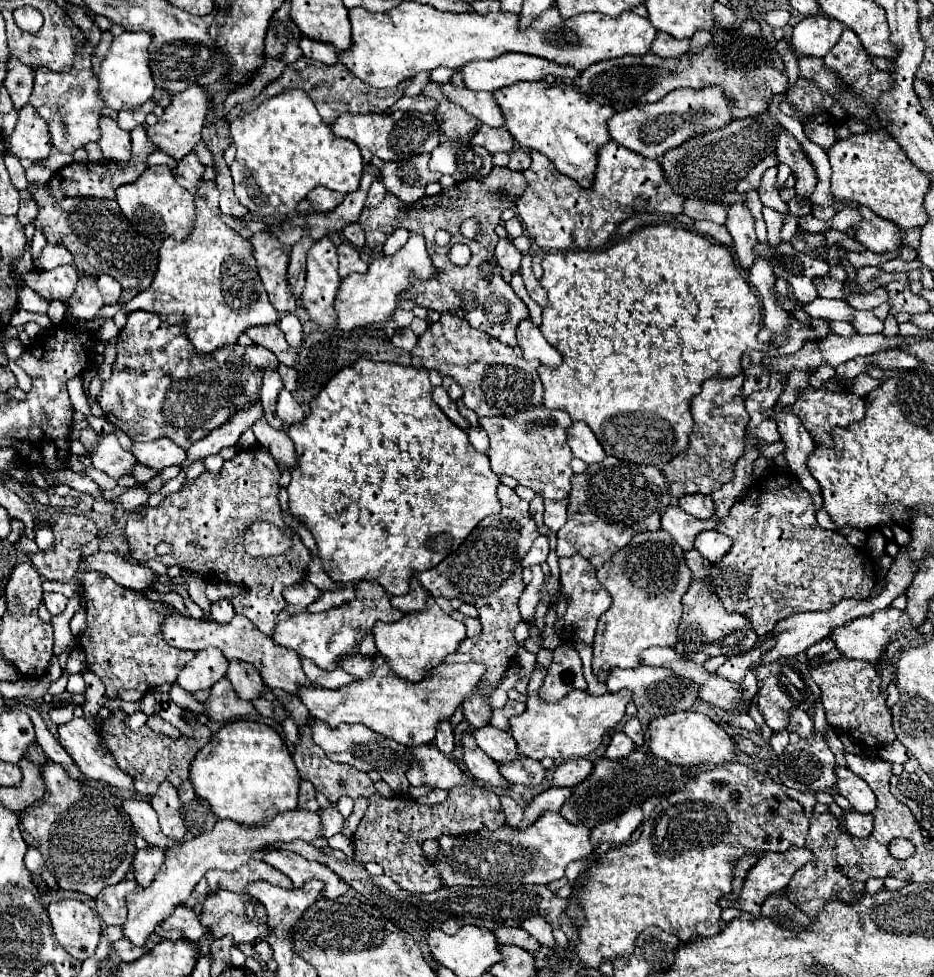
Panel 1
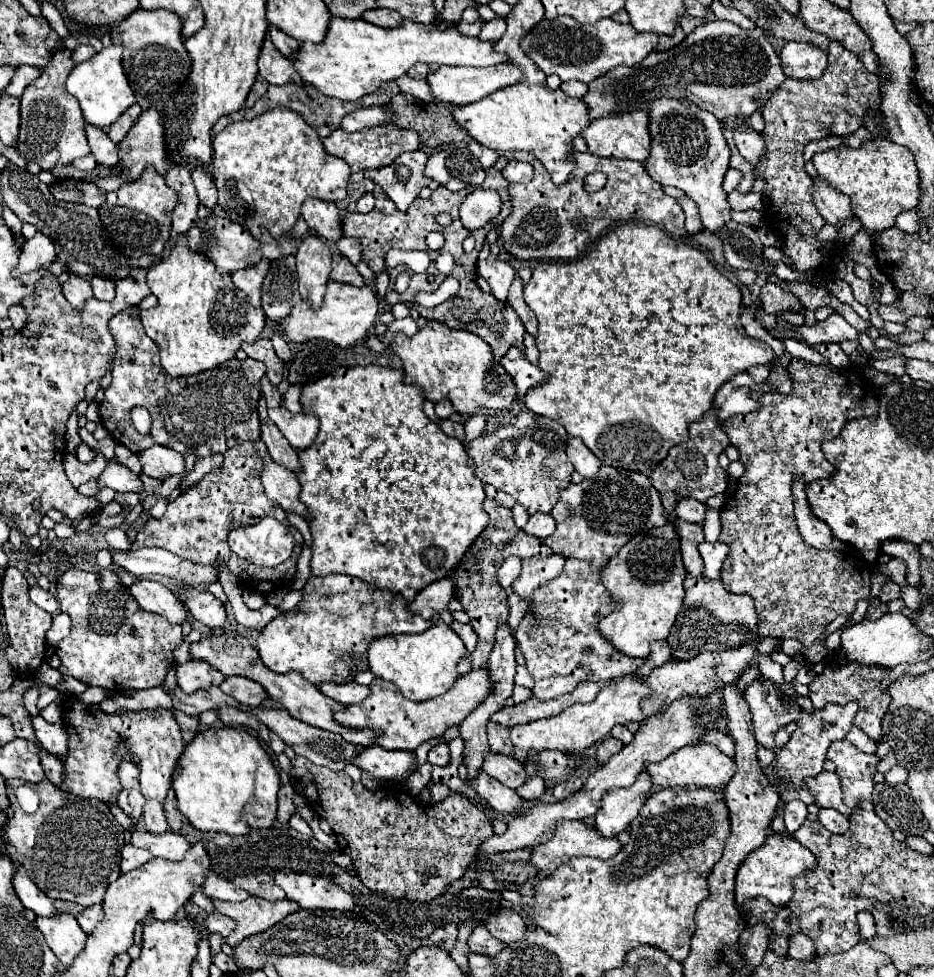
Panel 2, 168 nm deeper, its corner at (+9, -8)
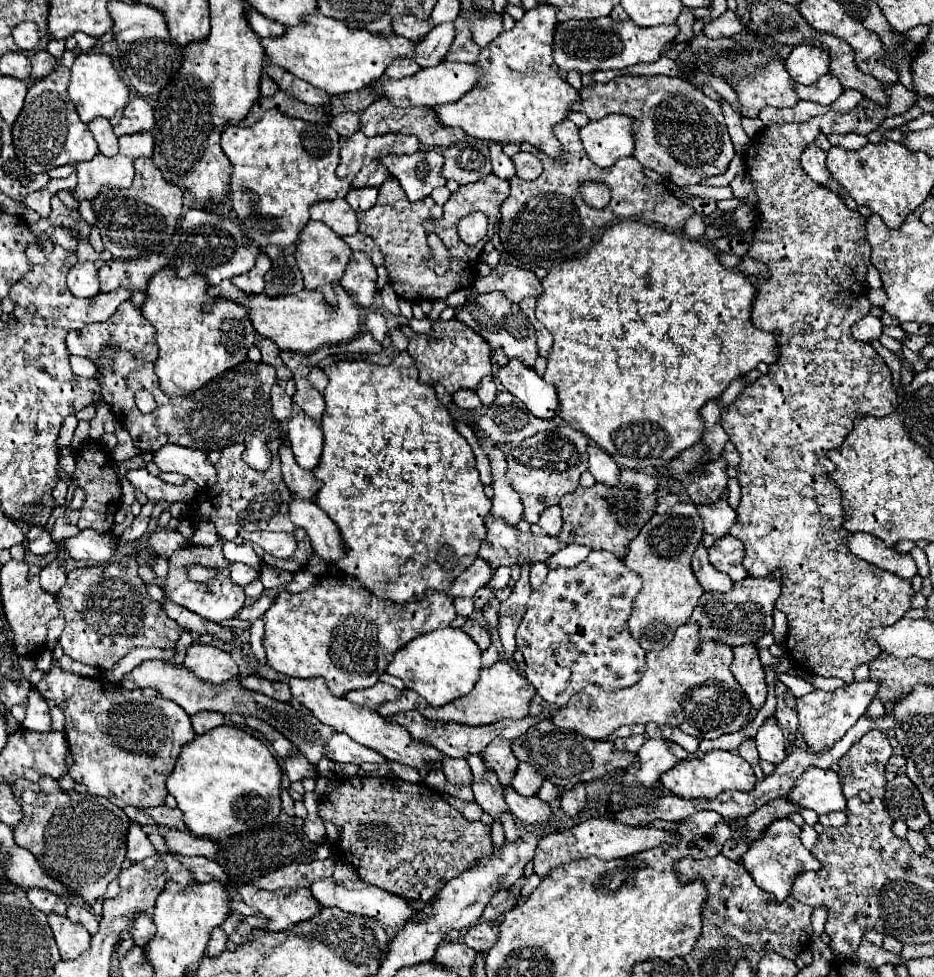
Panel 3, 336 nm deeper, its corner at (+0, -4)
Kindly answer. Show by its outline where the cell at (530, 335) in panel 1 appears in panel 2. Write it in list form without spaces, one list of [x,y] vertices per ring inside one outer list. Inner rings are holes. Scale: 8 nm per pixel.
[[[515,346],[503,356],[503,360],[499,364],[513,378],[513,382],[517,386],[517,396],[519,398],[523,398],[533,386],[539,386],[541,382],[545,382],[545,378],[549,378],[539,366],[531,364],[523,356],[523,352],[519,348],[515,348]]]

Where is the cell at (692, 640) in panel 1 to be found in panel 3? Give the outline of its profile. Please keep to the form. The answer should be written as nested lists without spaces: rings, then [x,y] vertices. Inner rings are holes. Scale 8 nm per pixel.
[[[744,578],[734,582],[730,592],[704,592],[688,618],[690,624],[698,626],[702,640],[724,640],[726,646],[756,644],[762,636],[772,630],[772,610],[774,602],[780,596],[780,578]]]

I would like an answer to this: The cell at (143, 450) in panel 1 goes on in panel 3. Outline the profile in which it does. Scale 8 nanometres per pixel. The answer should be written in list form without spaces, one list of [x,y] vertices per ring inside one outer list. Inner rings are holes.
[[[166,444],[154,452],[154,462],[162,472],[178,472],[192,478],[200,488],[216,482],[216,470],[200,450]]]

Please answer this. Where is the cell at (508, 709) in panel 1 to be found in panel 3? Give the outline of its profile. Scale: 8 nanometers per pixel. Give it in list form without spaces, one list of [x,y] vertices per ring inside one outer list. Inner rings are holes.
[[[494,738],[490,746],[484,750],[486,764],[498,774],[500,784],[510,784],[510,778],[514,776],[514,770],[518,768],[518,758],[512,752],[512,742],[506,738]]]

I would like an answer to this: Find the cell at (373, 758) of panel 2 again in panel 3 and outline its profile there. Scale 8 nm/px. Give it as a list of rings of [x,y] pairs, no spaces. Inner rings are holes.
[[[334,734],[330,738],[330,742],[326,744],[326,756],[330,760],[336,760],[336,762],[352,762],[358,766],[366,764],[366,762],[374,762],[374,764],[386,762],[386,758],[382,754],[378,754],[376,750],[370,750],[366,746],[356,744],[346,734]]]

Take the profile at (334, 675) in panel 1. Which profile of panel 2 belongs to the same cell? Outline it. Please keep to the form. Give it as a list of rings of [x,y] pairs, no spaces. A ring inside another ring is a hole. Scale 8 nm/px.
[[[349,682],[349,684],[321,684],[319,690],[325,696],[329,696],[329,698],[333,698],[333,700],[345,704],[345,706],[357,704],[357,702],[361,702],[361,700],[365,700],[369,696],[369,686],[361,686],[357,682]]]

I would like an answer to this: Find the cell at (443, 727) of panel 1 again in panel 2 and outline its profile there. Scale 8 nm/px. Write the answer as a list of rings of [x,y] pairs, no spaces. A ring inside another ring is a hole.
[[[437,744],[429,750],[429,764],[447,766],[449,760],[451,760],[451,756],[449,756],[449,746],[447,744]]]

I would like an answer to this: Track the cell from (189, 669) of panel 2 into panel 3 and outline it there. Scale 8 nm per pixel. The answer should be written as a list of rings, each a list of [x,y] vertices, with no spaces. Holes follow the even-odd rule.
[[[192,644],[186,652],[184,666],[204,682],[214,684],[224,684],[240,676],[234,658],[212,644]]]

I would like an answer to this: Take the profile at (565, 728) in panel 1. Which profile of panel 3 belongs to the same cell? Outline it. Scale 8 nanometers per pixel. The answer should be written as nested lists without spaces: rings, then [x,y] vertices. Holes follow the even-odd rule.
[[[684,624],[676,630],[674,640],[666,648],[662,648],[660,652],[648,652],[646,662],[648,662],[648,670],[644,672],[644,676],[640,678],[638,684],[622,688],[616,694],[614,694],[614,690],[606,692],[606,690],[598,688],[596,684],[590,684],[570,700],[570,706],[562,708],[556,716],[552,716],[550,722],[560,730],[576,730],[592,740],[604,740],[618,726],[624,726],[624,724],[656,722],[658,726],[680,728],[684,734],[690,734],[696,738],[706,738],[706,740],[716,740],[722,734],[738,732],[742,726],[748,724],[750,704],[746,702],[746,696],[742,694],[738,682],[730,674],[730,664],[732,664],[730,646],[726,646],[722,642],[718,646],[714,642],[702,642],[698,638],[698,630],[694,630],[694,626],[690,626],[690,624]]]

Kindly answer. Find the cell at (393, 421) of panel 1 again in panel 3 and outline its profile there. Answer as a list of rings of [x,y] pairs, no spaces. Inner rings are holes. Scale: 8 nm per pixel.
[[[402,352],[398,358],[394,358],[392,364],[388,366],[378,366],[372,362],[364,360],[352,360],[352,362],[336,362],[328,364],[324,368],[328,376],[328,386],[324,390],[324,400],[326,400],[326,412],[322,416],[322,432],[324,432],[324,452],[320,456],[318,466],[312,470],[316,478],[324,482],[324,486],[316,492],[314,502],[336,522],[342,542],[344,542],[344,556],[336,562],[332,562],[338,570],[342,570],[348,576],[354,576],[366,590],[370,590],[378,598],[388,598],[392,602],[410,602],[418,600],[426,594],[426,590],[440,590],[446,592],[446,586],[462,574],[476,558],[482,540],[486,538],[486,524],[484,518],[492,508],[492,502],[484,494],[484,486],[480,482],[478,470],[476,470],[476,458],[470,448],[470,444],[456,432],[454,420],[448,414],[444,406],[436,400],[436,392],[428,384],[418,382],[418,370],[416,364],[412,362],[412,356],[408,352]]]

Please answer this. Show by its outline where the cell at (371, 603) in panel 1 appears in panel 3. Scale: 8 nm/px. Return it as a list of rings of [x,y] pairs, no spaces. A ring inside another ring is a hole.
[[[322,574],[304,592],[290,594],[290,592],[282,590],[276,596],[276,604],[272,604],[264,614],[264,622],[266,622],[264,648],[266,648],[268,664],[276,672],[294,676],[294,678],[322,676],[334,696],[344,696],[348,690],[374,686],[378,682],[380,674],[386,672],[386,666],[398,648],[402,648],[416,636],[434,632],[438,628],[446,628],[450,624],[450,620],[454,620],[454,618],[456,618],[454,606],[450,602],[450,598],[446,598],[444,592],[432,590],[422,600],[408,602],[408,604],[396,604],[390,600],[376,598],[366,588],[362,588],[356,578]]]

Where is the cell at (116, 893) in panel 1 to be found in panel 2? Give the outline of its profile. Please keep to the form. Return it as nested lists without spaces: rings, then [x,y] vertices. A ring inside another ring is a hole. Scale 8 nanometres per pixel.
[[[97,904],[97,906],[91,906],[91,908],[85,908],[81,914],[77,914],[75,916],[77,918],[77,922],[81,924],[81,930],[85,932],[85,934],[91,934],[93,932],[93,928],[99,924],[99,920],[103,918],[103,910],[101,910],[101,904]]]

